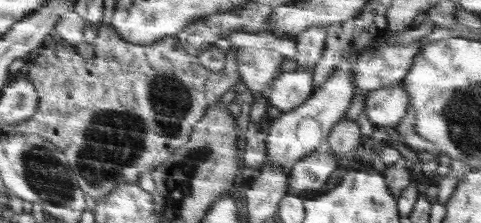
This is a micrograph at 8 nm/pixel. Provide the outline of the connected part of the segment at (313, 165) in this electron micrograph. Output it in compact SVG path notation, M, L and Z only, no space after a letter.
M324 141L306 158L292 165L288 169L287 193L299 195L304 191L316 191L322 185L328 185L326 183L328 177L338 167L332 152L332 148L328 147Z

